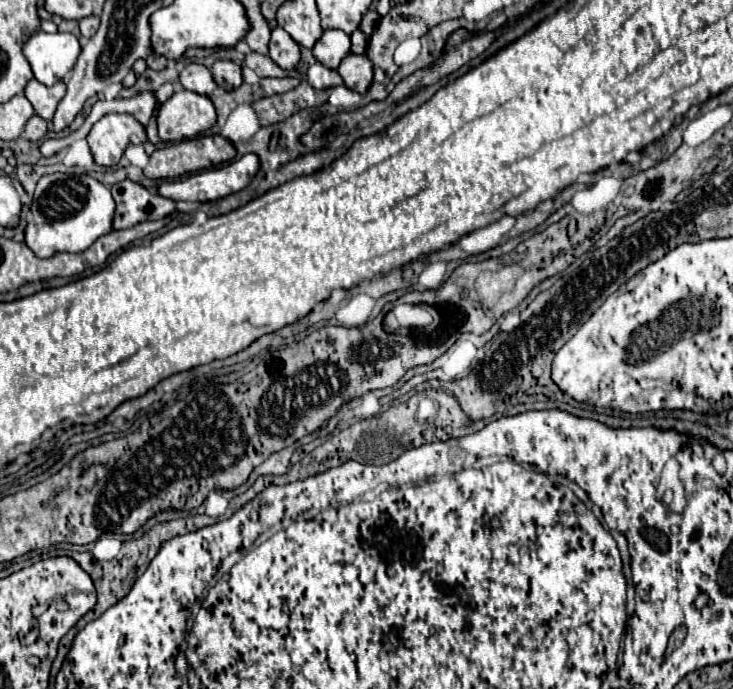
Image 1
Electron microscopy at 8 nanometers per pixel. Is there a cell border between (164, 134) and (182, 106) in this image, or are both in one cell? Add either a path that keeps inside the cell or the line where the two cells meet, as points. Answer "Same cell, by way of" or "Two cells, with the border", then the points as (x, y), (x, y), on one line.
Same cell, by way of (163, 130)

